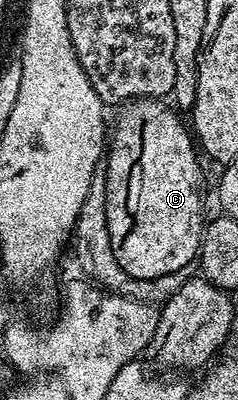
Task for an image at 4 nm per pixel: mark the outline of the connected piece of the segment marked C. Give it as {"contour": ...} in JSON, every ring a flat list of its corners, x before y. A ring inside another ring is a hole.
{"contour":[[158,98,129,101,119,111,123,112,119,114,118,121,115,124,113,121,112,131,108,136,108,155,104,160,107,164,108,235,111,239,112,253,115,254,116,261,133,278,158,278,160,275,172,274,174,271,180,270,181,267,195,260,198,255,198,247,202,244,202,229,204,227,204,219,202,220,202,168,198,165,199,153,196,151,196,140,192,135,191,129,188,127,187,121,185,124,177,116,179,113,169,103,167,104]]}

